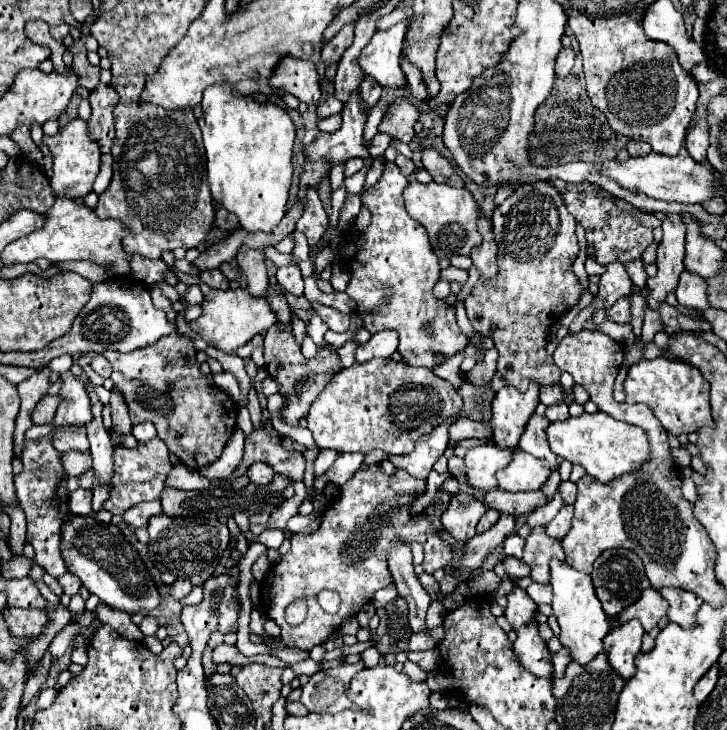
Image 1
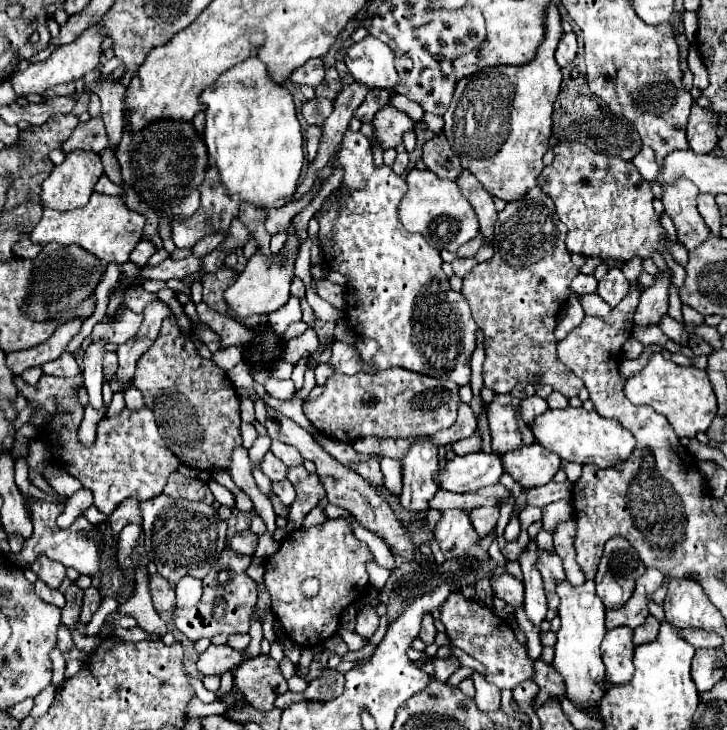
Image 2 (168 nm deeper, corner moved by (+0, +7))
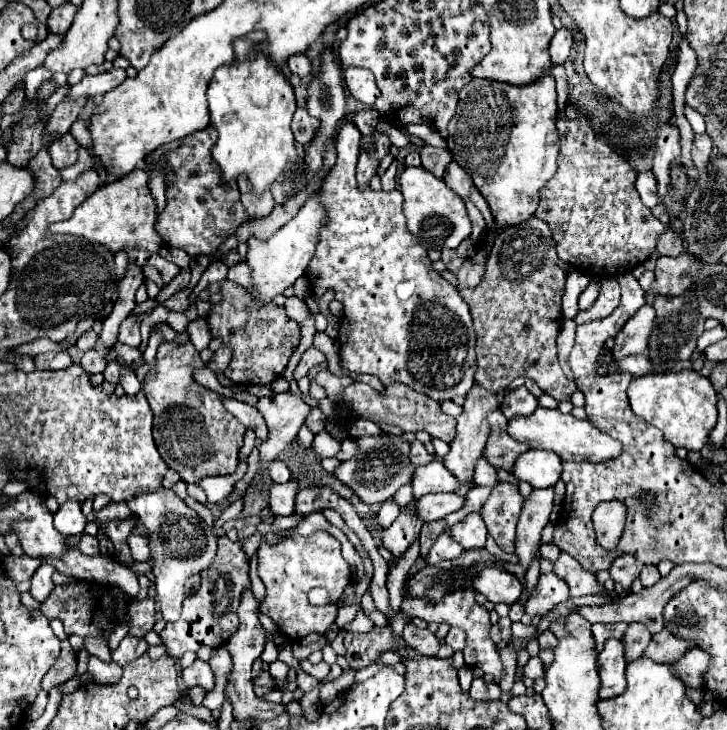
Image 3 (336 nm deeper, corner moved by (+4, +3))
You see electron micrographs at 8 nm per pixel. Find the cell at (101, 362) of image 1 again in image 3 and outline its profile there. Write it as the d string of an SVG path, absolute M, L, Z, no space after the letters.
M109 359L109 361L107 361L107 367L105 367L105 371L103 371L105 381L109 381L109 383L117 383L117 381L119 381L119 373L121 373L121 361L113 361L113 359Z

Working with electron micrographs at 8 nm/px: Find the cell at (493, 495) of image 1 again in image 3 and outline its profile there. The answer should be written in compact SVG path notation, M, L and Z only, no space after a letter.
M437 493L437 495L425 495L415 501L415 513L423 521L437 521L449 513L459 511L465 505L465 497L457 493Z

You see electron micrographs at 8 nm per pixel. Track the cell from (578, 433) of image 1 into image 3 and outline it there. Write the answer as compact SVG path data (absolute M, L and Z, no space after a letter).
M537 407L537 413L529 417L515 417L509 421L507 433L523 443L529 443L531 449L543 449L543 451L553 451L561 457L561 461L577 461L579 457L591 461L591 463L601 463L609 461L613 457L621 455L621 443L613 437L609 437L605 431L599 431L595 425L589 421L579 421L571 413L561 413L559 409L543 409Z

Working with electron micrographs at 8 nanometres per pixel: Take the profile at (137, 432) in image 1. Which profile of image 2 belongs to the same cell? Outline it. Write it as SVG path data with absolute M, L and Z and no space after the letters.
M129 387L129 389L125 389L125 403L127 403L127 407L129 409L133 409L133 411L137 411L139 407L143 407L145 403L143 403L143 397L141 397L141 391L137 389L137 387Z

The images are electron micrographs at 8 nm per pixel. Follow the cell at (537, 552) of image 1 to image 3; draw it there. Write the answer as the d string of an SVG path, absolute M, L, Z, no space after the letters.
M541 573L535 591L525 603L525 613L535 617L535 615L547 615L555 605L565 603L569 599L569 587L567 583L551 573Z

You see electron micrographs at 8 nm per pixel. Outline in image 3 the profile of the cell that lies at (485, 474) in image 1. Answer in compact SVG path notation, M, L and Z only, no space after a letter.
M431 461L425 467L417 467L413 475L413 495L421 497L427 493L455 493L461 481L441 463Z

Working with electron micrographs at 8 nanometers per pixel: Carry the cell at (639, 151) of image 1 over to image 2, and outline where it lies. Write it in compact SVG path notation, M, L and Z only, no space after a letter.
M641 147L641 151L637 153L637 157L631 161L637 171L643 175L645 181L653 183L655 177L657 177L657 163L655 163L655 155L653 155L653 149L651 147Z

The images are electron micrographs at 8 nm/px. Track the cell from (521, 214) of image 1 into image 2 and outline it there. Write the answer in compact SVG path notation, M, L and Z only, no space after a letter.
M533 187L519 201L507 203L507 207L499 213L493 237L495 255L473 267L471 273L463 277L461 293L465 295L473 319L477 327L483 331L485 345L485 363L483 363L483 379L485 387L495 393L509 393L517 383L547 383L555 391L563 393L567 399L577 397L583 389L583 381L575 377L557 357L557 339L553 335L557 325L557 315L569 299L569 283L579 273L579 269L571 263L571 253L565 247L565 225L555 215L553 201L539 189Z

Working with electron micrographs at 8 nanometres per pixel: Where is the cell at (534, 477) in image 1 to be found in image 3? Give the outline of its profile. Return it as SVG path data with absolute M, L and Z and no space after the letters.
M529 449L515 461L511 473L515 479L529 483L533 489L553 487L561 477L561 459L557 453Z

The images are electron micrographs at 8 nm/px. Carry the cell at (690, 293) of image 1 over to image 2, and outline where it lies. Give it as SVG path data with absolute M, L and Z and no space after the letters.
M573 141L557 143L553 153L555 159L541 171L537 185L553 199L557 217L567 225L567 249L571 253L629 261L633 257L647 259L653 251L659 251L669 253L679 265L687 263L687 249L679 241L669 239L661 217L651 207L651 185L637 173L631 161L591 151L587 145Z

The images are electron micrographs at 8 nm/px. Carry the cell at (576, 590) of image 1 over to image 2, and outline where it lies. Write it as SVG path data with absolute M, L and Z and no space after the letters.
M563 581L557 587L557 593L561 597L561 629L557 631L553 667L561 673L565 681L565 697L569 697L573 705L577 705L579 709L597 711L597 703L605 693L605 689L597 685L597 681L605 681L605 665L601 661L599 649L605 637L605 607L601 599L595 595L593 581L585 581L581 587L573 587L569 585L569 581Z

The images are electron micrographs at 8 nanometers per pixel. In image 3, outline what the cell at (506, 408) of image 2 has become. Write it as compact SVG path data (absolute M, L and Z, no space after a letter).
M495 409L487 415L487 421L491 425L491 435L487 439L487 445L485 445L485 451L483 455L487 457L487 461L497 467L497 469L505 469L509 471L513 467L513 461L529 451L529 445L527 443L519 443L515 441L509 433L507 433L507 419L505 415L501 413L501 409Z

